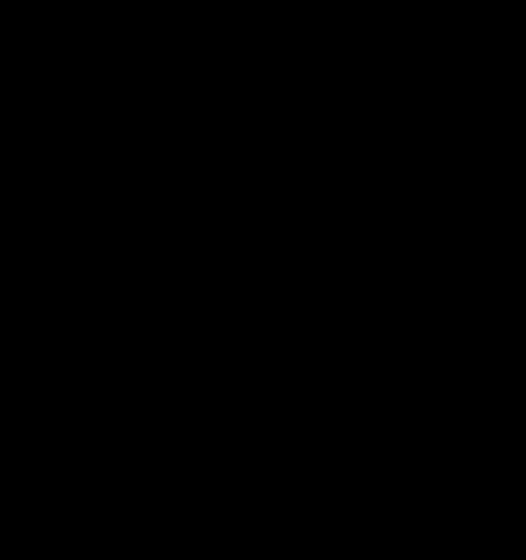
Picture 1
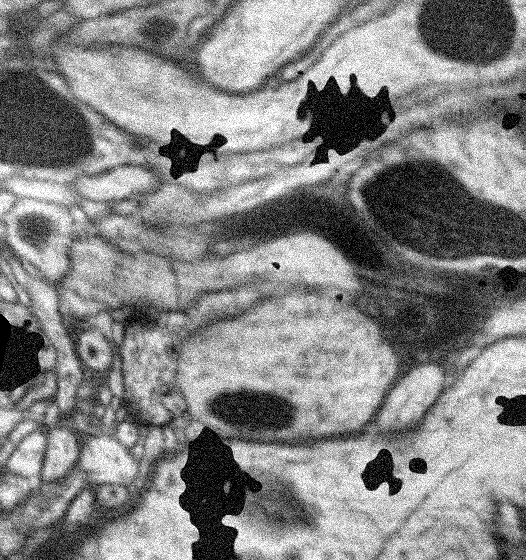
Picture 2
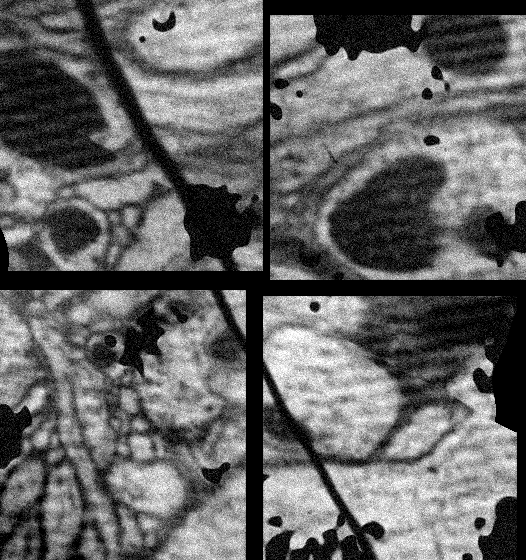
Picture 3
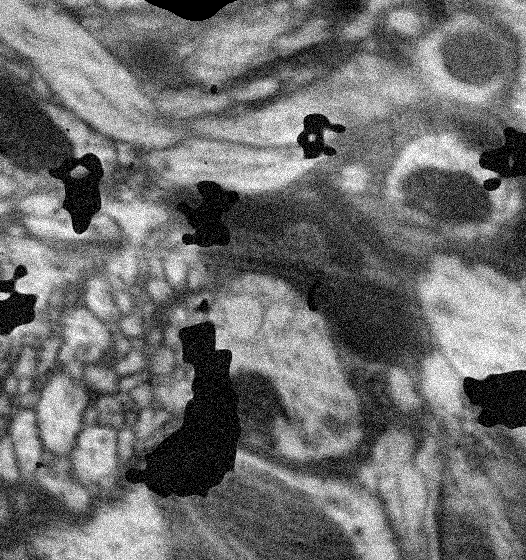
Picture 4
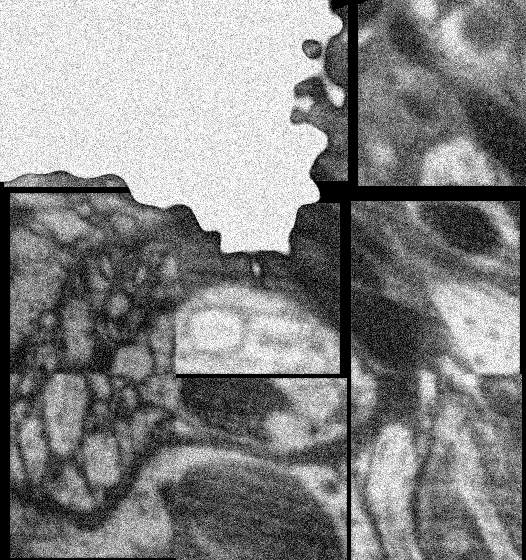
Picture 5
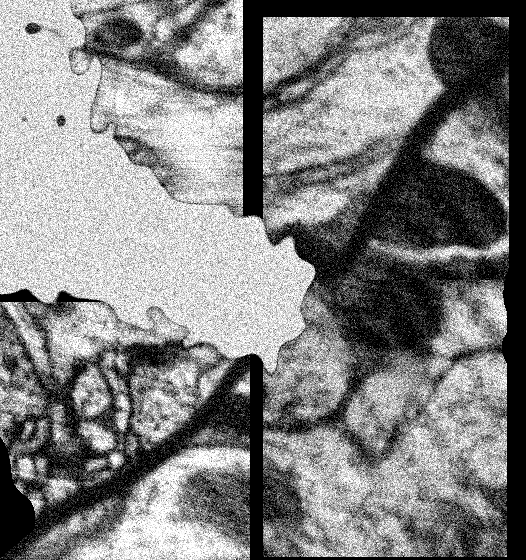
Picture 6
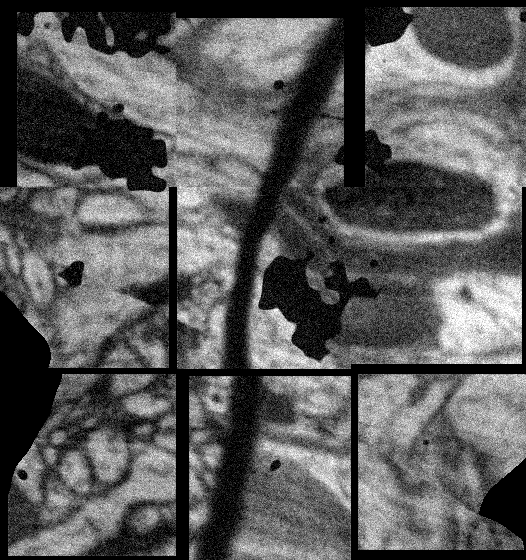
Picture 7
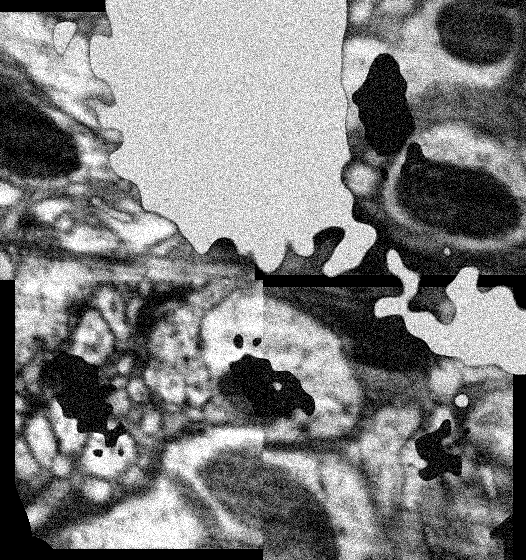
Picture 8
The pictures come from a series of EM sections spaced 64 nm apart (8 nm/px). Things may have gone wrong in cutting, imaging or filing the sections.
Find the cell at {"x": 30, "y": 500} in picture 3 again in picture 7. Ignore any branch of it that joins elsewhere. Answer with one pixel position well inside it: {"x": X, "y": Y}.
{"x": 74, "y": 470}

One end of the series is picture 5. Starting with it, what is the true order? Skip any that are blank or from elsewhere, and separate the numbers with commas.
5, 4, 8, 7, 6, 2, 3

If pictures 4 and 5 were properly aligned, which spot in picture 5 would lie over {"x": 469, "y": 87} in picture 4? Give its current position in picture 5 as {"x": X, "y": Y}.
{"x": 487, "y": 62}

